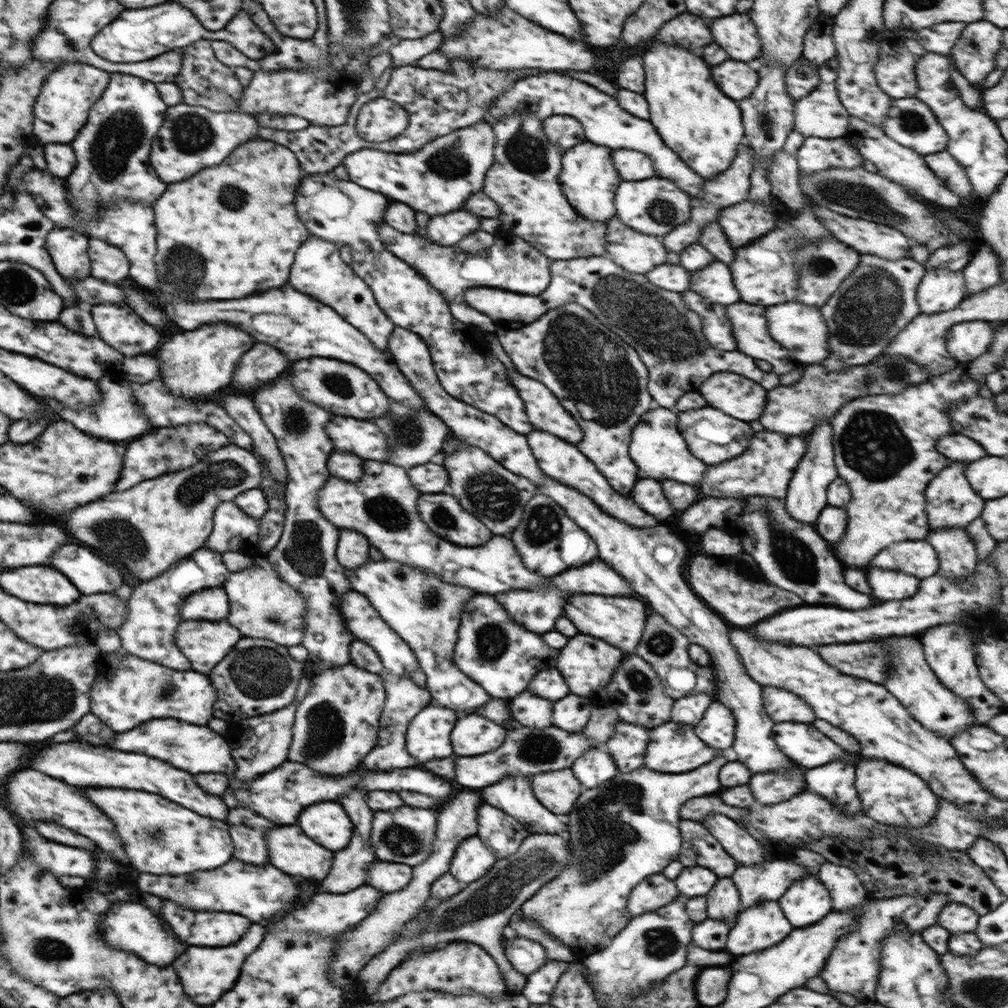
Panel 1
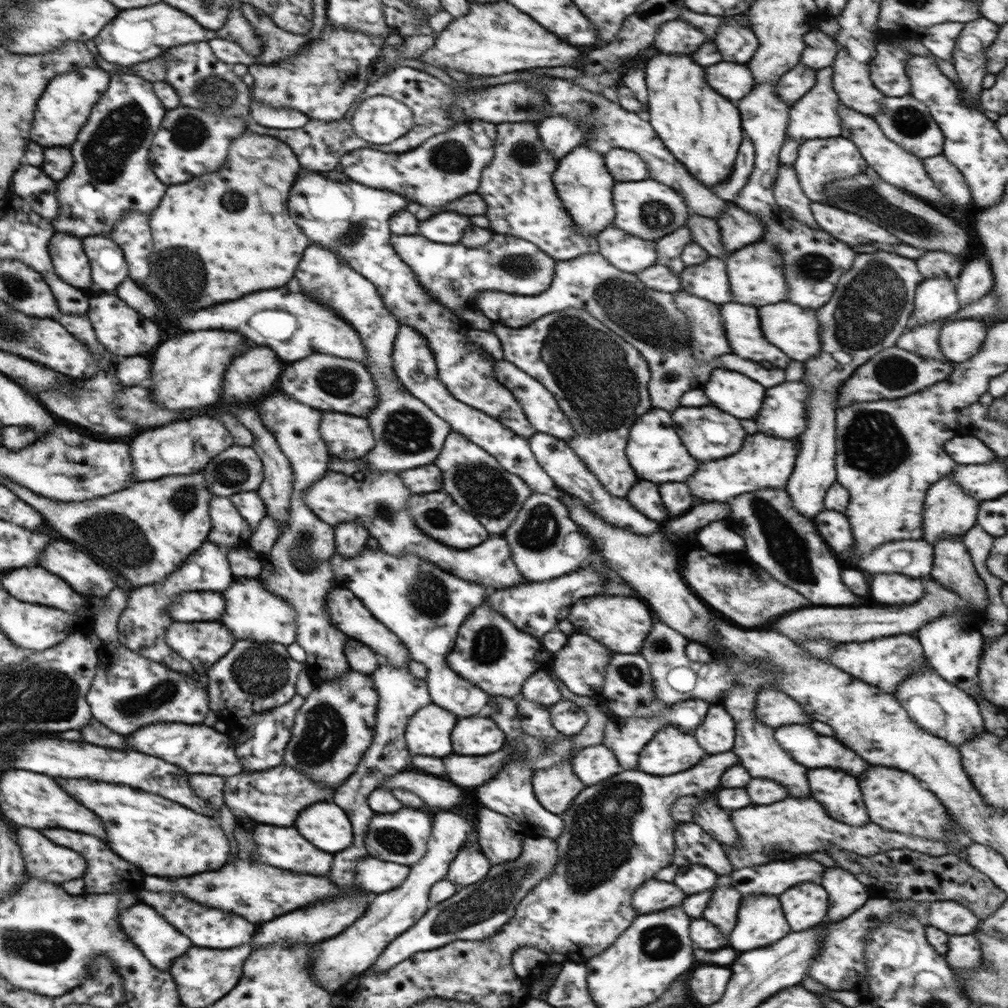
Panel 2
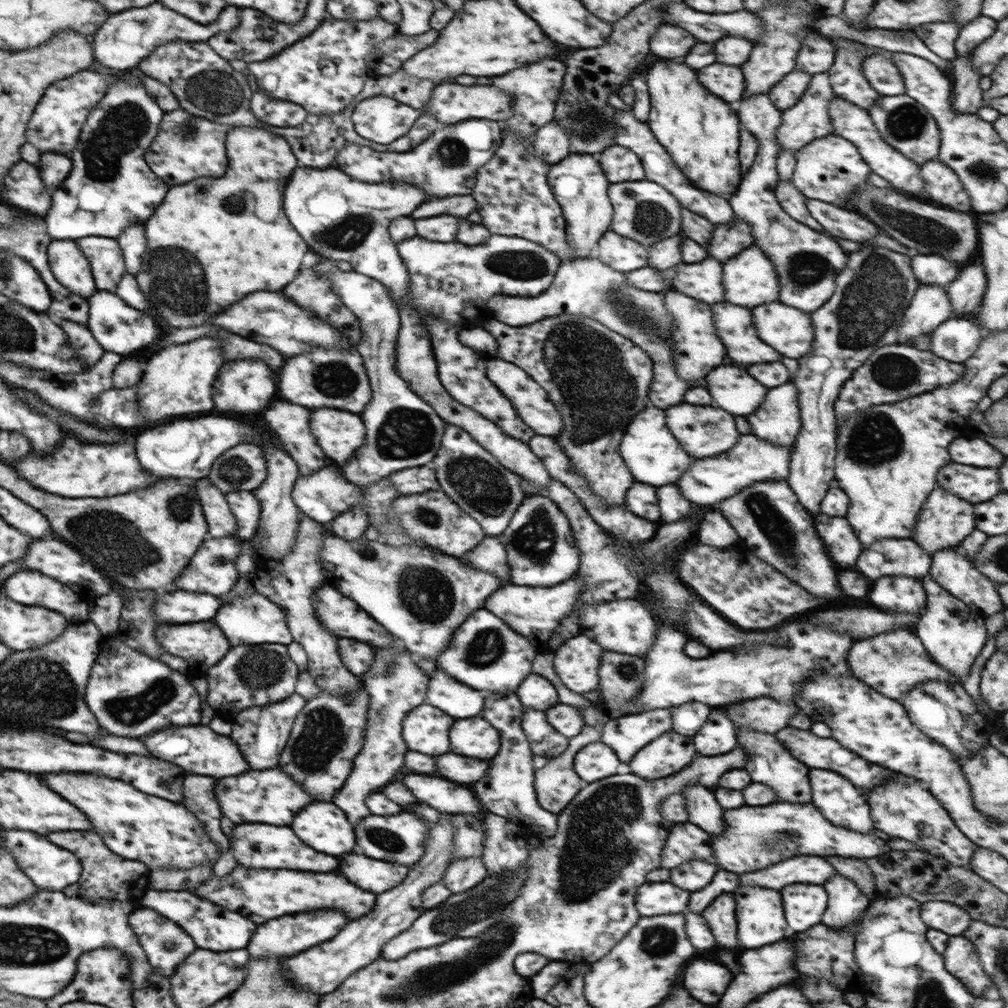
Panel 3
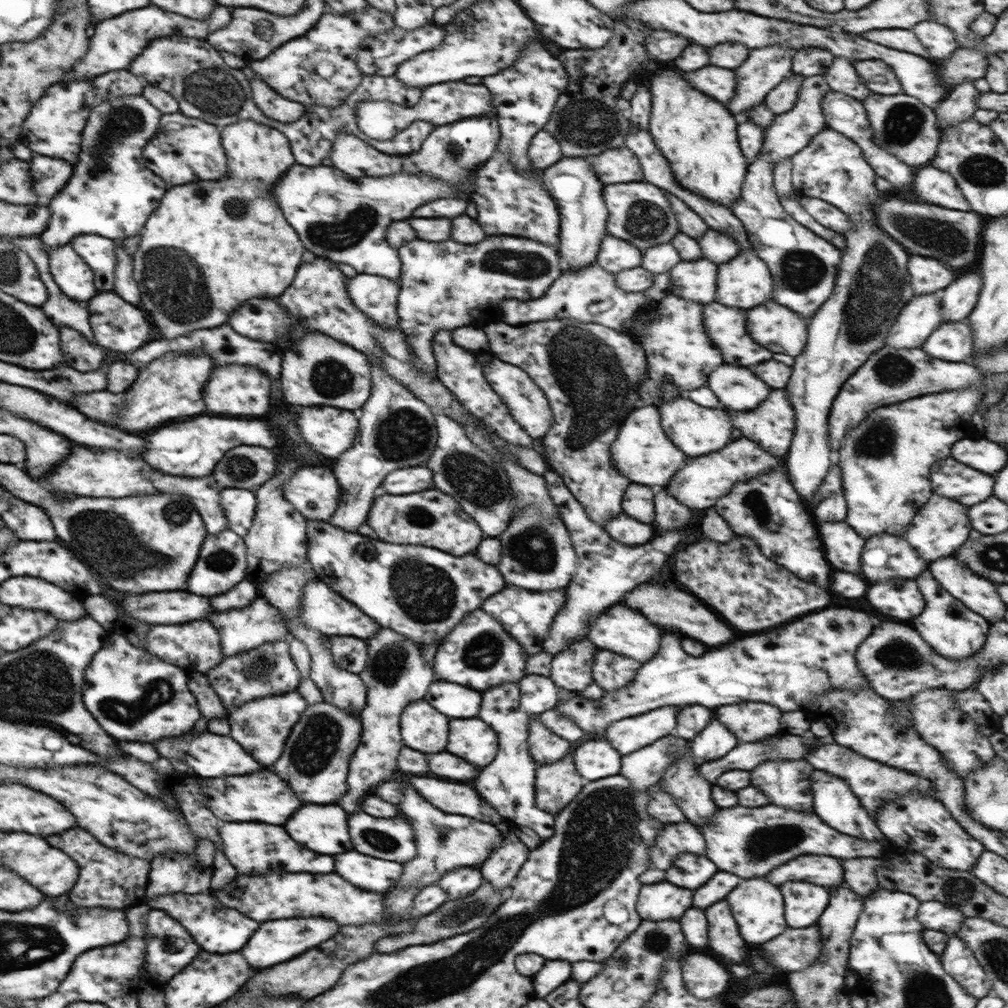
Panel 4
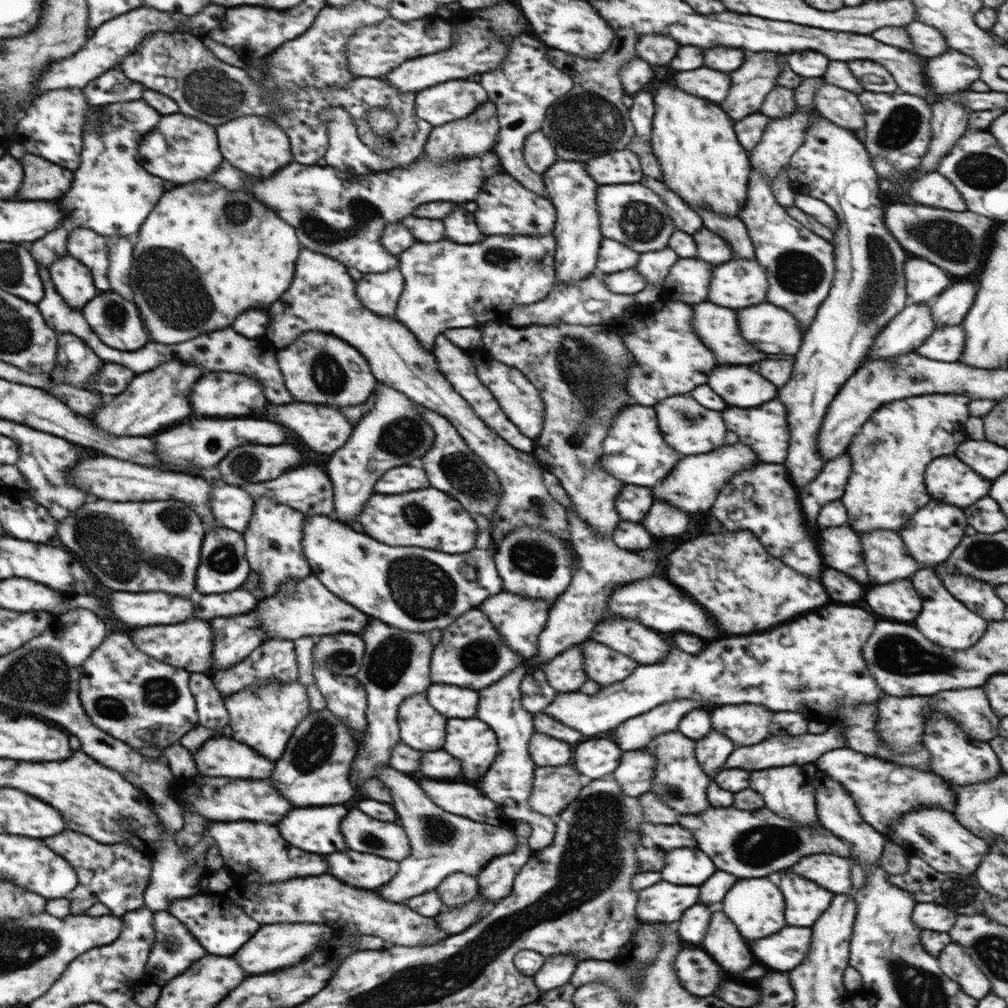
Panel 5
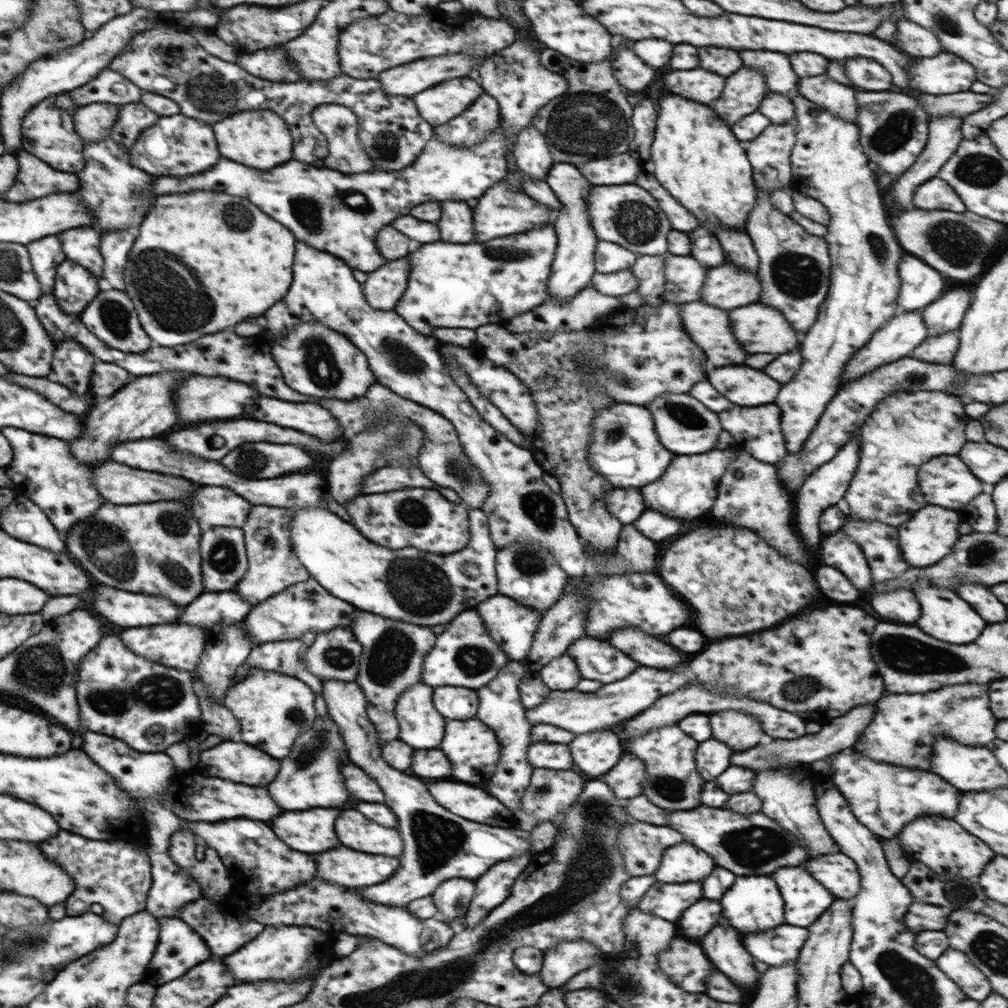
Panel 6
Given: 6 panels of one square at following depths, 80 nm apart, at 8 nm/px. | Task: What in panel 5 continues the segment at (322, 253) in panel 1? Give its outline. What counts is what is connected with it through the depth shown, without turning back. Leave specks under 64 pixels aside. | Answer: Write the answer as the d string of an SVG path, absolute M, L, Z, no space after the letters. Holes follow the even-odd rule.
M399 266L388 272L366 273L357 281L357 295L362 304L378 316L396 317L404 277ZM377 382L373 393L374 407L354 426L348 442L332 453L326 464L333 486L333 516L348 526L351 526L348 519L357 521L364 504L375 493L374 483L383 472L404 464L418 464L434 445L434 431L419 414L418 405L406 399L402 392L380 382Z

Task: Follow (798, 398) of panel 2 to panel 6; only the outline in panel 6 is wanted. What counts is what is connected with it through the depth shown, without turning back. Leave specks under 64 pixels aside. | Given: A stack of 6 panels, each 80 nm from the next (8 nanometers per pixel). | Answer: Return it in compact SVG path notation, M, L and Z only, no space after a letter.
M764 404L758 408L746 408L743 405L734 405L732 410L720 412L720 424L722 428L728 431L734 437L735 447L741 448L744 452L763 463L775 465L779 463L787 454L784 441L784 433L780 426L781 411L778 406L773 404Z

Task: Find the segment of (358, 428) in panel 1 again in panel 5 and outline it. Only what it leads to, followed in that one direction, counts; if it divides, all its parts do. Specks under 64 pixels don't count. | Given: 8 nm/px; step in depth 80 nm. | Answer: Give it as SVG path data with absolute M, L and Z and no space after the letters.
M266 404L262 418L284 424L286 428L294 430L308 446L312 446L316 452L326 452L332 454L334 450L342 448L342 444L348 442L348 438L354 432L354 424L348 422L348 419L338 410L338 408L328 407L322 404Z

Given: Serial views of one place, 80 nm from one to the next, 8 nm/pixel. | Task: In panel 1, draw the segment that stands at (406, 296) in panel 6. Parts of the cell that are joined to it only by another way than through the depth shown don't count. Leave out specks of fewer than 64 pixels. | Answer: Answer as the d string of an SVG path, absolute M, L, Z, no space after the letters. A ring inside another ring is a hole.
M384 221L377 224L381 241L386 248L407 262L422 275L432 288L435 288L448 302L455 298L463 300L466 288L498 288L518 295L538 296L546 290L551 281L551 259L540 252L534 245L509 233L497 234L495 241L478 252L454 250L452 246L438 246L418 238L418 235L407 235L388 226ZM395 327L390 335L387 348L395 358L400 373L404 374L408 383L410 383L410 387L424 399L428 411L438 416L442 422L445 422L452 434L456 435L465 444L481 448L486 454L489 454L494 460L497 460L504 466L504 468L507 468L518 476L527 478L537 488L543 485L545 474L538 466L536 457L530 450L527 436L514 432L514 430L511 430L509 426L506 426L494 415L477 410L474 406L465 404L450 396L442 388L436 376L431 354L421 336L402 327Z

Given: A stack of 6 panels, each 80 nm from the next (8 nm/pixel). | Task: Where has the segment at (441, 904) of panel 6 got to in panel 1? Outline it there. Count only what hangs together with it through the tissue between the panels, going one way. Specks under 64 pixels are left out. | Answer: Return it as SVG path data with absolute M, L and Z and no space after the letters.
M476 834L469 836L458 845L449 872L456 881L468 885L485 877L496 862L498 859Z

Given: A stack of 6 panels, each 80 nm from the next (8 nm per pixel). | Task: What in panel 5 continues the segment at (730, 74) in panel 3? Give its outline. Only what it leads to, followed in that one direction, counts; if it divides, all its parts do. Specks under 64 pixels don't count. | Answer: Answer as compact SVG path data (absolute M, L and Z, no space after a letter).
M696 68L688 72L678 72L674 76L674 84L684 92L718 104L726 98L730 83L730 76L714 72L710 68Z

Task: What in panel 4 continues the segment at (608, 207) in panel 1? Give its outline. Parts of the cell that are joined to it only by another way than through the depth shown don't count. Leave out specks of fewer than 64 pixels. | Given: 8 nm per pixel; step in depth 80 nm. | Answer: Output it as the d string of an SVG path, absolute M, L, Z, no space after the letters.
M564 156L540 175L541 183L557 204L560 217L558 254L566 260L566 270L595 263L603 238L607 235L608 209L604 204L605 184L598 180L587 158Z

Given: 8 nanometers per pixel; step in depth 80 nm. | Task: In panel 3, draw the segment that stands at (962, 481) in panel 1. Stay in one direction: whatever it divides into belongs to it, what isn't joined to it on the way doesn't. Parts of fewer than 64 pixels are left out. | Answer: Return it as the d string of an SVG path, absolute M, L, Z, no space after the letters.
M937 486L926 499L918 516L911 539L930 555L943 548L960 547L961 542L975 529L974 505Z

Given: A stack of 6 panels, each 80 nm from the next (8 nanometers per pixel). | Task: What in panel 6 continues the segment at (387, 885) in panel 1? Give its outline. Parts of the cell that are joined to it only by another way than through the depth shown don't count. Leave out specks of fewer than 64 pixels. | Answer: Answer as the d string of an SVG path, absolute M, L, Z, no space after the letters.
M344 846L316 854L314 860L318 860L316 878L346 888L370 887L384 883L393 877L400 867L399 858L370 856L366 852L354 852Z

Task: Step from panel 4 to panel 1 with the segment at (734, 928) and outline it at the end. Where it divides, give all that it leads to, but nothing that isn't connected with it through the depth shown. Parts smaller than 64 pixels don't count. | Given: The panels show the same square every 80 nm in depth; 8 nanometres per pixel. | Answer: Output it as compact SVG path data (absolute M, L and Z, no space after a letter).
M720 877L707 898L707 914L712 920L735 920L741 908L741 895L730 877Z

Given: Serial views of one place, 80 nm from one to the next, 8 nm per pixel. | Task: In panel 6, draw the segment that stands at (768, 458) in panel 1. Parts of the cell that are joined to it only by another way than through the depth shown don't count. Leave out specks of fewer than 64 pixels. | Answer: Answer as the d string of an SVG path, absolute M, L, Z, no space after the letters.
M728 447L726 450L714 450L706 454L694 454L694 456L674 456L670 468L666 468L664 476L658 478L654 484L640 487L646 509L658 511L670 518L682 518L692 520L706 510L712 508L712 498L716 498L718 482L724 474L724 470L732 464L740 452L739 447Z

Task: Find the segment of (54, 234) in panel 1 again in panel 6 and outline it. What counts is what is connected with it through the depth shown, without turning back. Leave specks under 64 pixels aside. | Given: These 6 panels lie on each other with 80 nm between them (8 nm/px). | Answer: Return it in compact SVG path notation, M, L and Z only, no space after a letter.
M66 259L57 267L53 293L62 300L66 312L80 314L101 290L97 276L73 260Z

